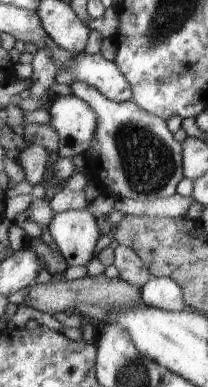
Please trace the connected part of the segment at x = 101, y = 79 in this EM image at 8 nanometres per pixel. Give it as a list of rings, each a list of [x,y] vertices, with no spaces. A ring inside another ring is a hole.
[[[80,52],[80,54],[68,68],[57,72],[56,82],[69,85],[74,81],[84,81],[113,101],[125,103],[133,100],[131,84],[114,61],[108,61],[100,53],[89,55]]]

